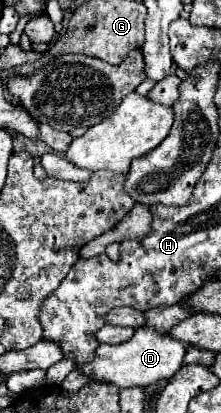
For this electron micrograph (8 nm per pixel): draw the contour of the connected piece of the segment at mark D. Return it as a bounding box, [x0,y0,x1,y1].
[80,327,188,389]

